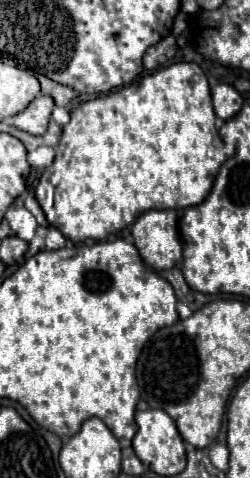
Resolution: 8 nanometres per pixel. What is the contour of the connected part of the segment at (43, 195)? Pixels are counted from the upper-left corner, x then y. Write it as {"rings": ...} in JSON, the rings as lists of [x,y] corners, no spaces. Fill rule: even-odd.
{"rings":[[[175,62],[171,66],[165,66],[165,68],[157,70],[157,72],[145,74],[139,80],[131,82],[129,86],[123,86],[123,88],[111,92],[111,94],[105,94],[105,96],[99,96],[95,100],[83,102],[75,112],[71,112],[71,120],[63,126],[61,142],[59,142],[59,146],[55,148],[55,151],[56,157],[53,164],[41,174],[39,183],[35,188],[35,197],[46,219],[49,220],[49,224],[57,226],[61,230],[61,234],[65,238],[73,240],[73,242],[83,242],[87,238],[103,240],[107,234],[119,232],[125,226],[129,226],[137,216],[141,216],[147,210],[165,210],[165,208],[179,210],[179,208],[189,208],[189,206],[201,204],[205,200],[207,192],[211,190],[211,184],[213,184],[213,180],[215,180],[215,176],[219,172],[219,166],[229,158],[227,146],[225,146],[225,142],[221,140],[221,136],[219,136],[219,132],[215,128],[215,112],[213,112],[211,89],[208,80],[205,78],[203,70],[195,62]]]}

